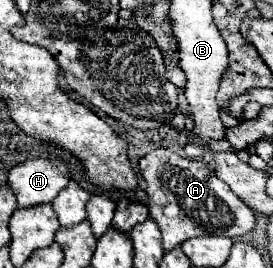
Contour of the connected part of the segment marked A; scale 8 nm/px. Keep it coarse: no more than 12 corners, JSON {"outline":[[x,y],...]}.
{"outline":[[142,156],[164,250],[242,236],[254,212],[204,162]]}

